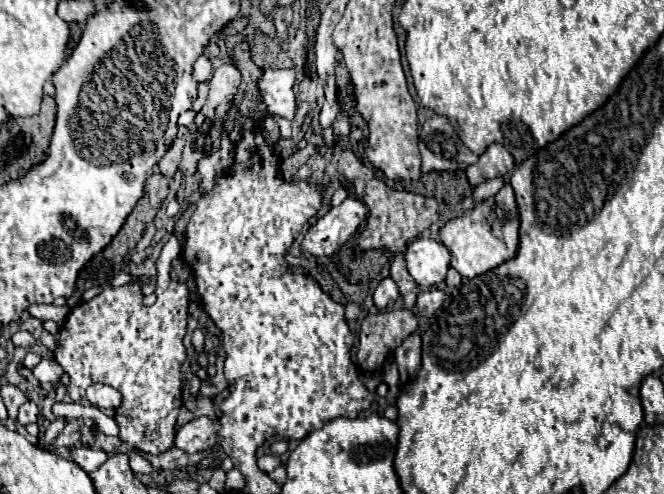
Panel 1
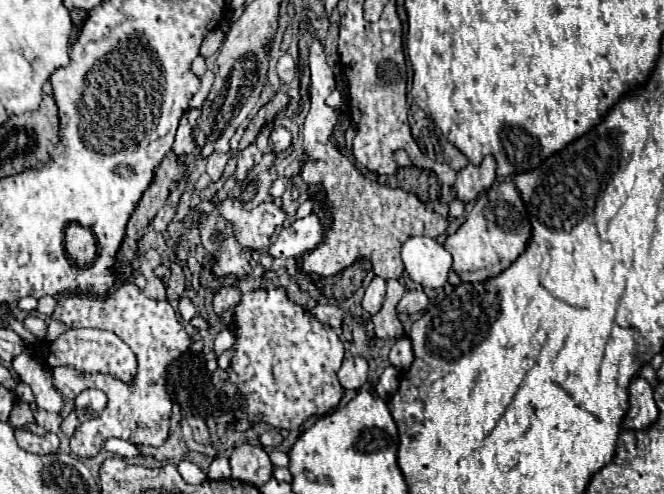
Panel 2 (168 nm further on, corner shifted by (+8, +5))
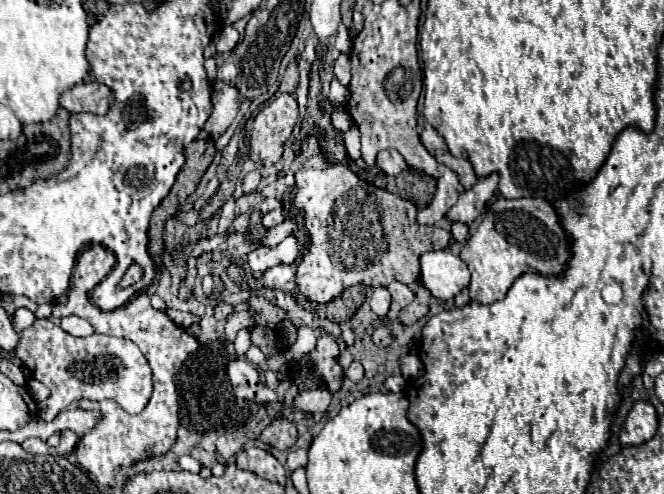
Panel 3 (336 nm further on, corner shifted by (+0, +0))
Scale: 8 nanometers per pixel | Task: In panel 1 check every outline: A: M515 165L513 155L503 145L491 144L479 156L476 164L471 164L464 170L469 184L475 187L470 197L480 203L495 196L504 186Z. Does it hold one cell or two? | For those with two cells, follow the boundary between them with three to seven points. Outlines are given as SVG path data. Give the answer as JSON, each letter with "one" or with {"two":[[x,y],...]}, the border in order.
{"A":{"two":[[505,179],[502,176],[486,179],[475,187]]}}

